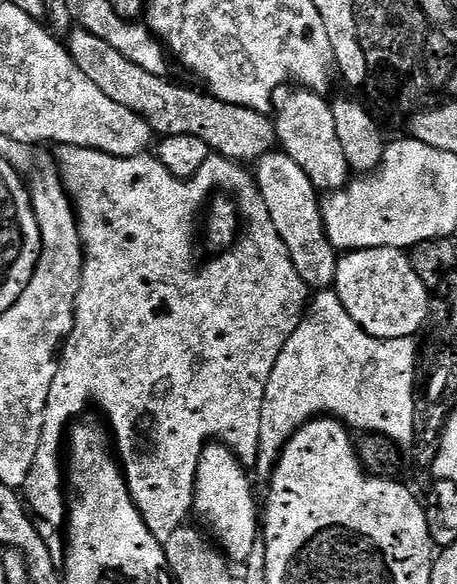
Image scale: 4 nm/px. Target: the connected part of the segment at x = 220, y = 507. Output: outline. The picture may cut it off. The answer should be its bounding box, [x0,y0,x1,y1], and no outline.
[194,443,261,565]

